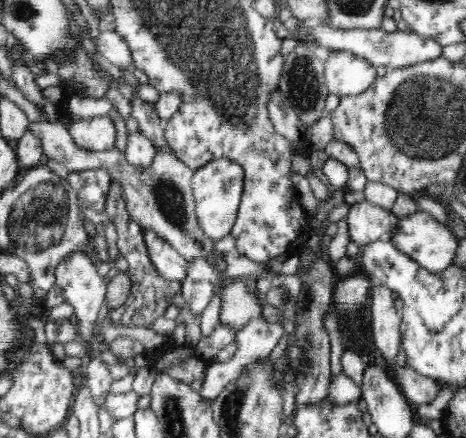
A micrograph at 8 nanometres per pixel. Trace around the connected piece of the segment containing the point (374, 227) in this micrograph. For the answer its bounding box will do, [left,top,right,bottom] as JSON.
[345,200,400,246]

